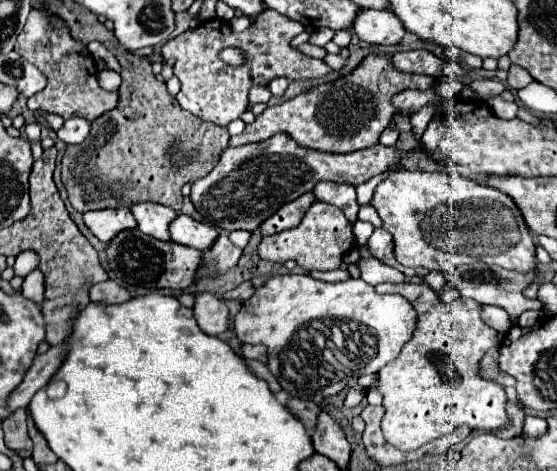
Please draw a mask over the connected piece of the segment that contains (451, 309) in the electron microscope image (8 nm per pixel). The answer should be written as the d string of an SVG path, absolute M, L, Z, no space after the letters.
M378 284L376 290L380 294L400 294L408 298L412 308L416 310L416 330L412 338L402 346L396 360L386 364L376 372L374 384L368 388L376 390L384 396L386 414L382 418L382 432L388 444L402 452L412 452L426 442L442 438L450 434L458 426L478 428L478 430L498 430L508 422L506 414L506 392L504 386L480 376L480 360L488 352L488 348L498 346L496 332L482 322L480 304L460 298L454 304L442 302L442 298L428 284Z

